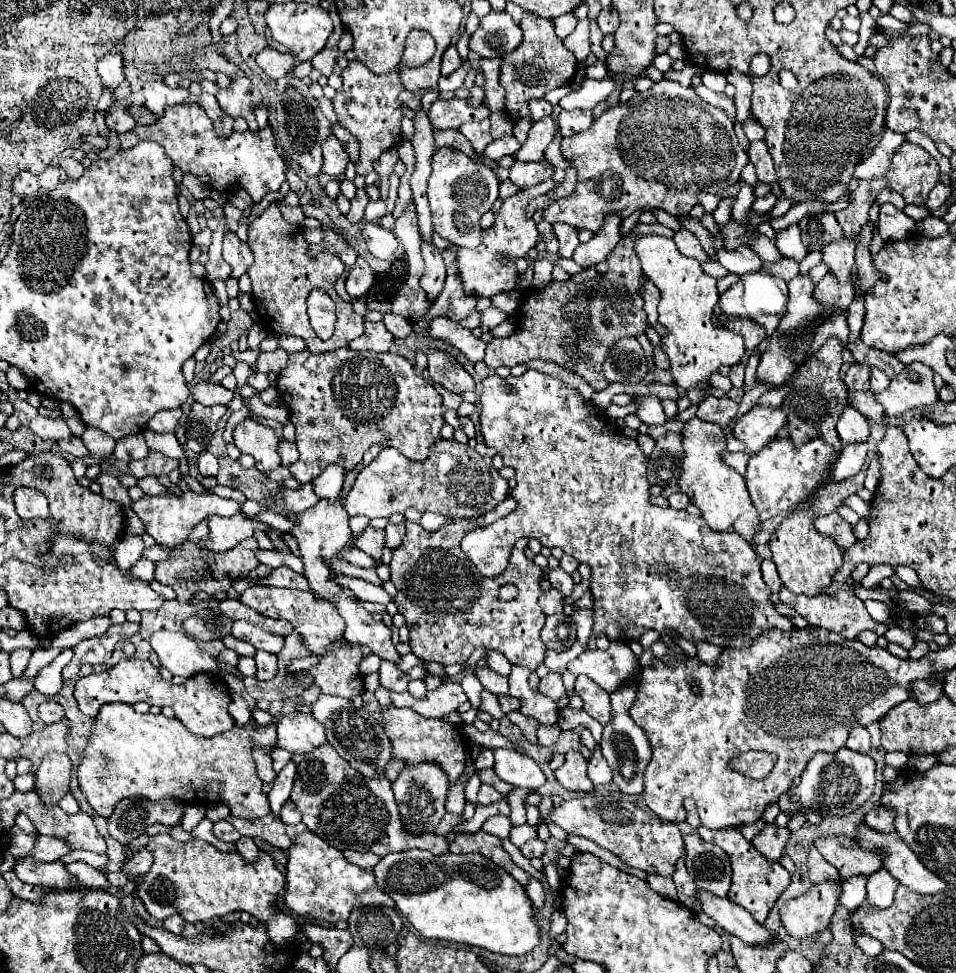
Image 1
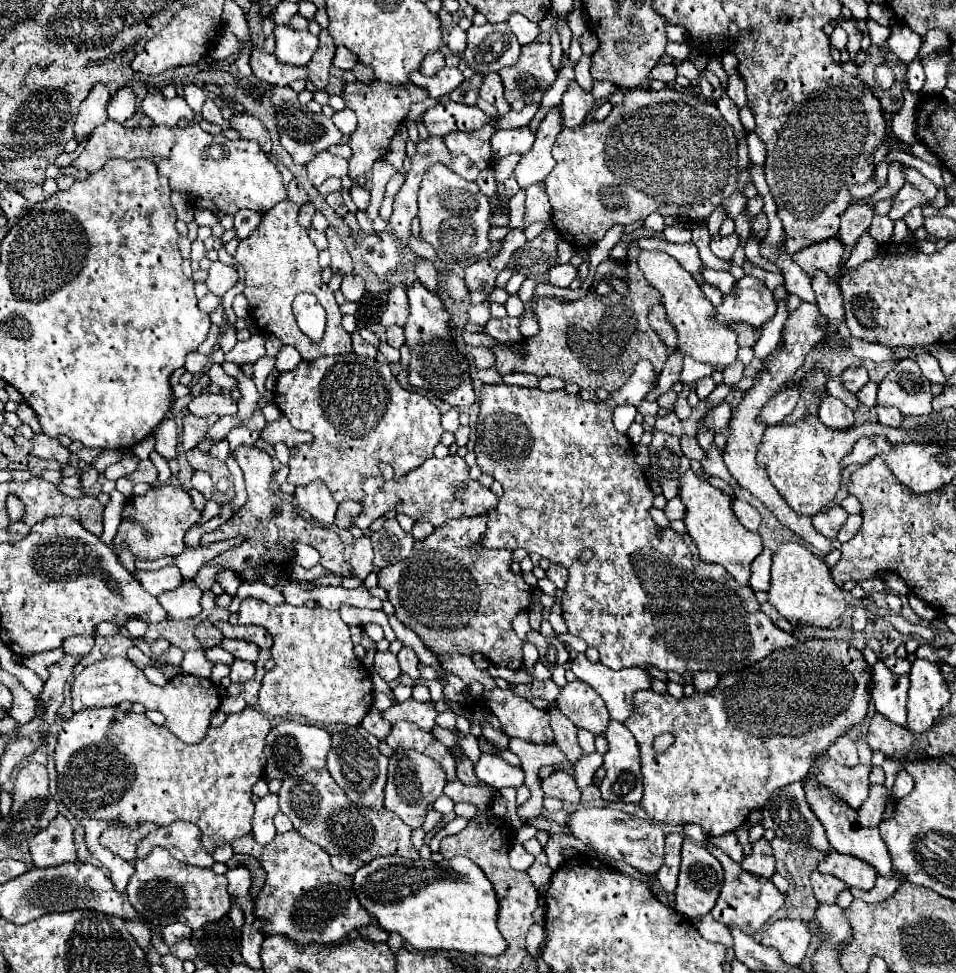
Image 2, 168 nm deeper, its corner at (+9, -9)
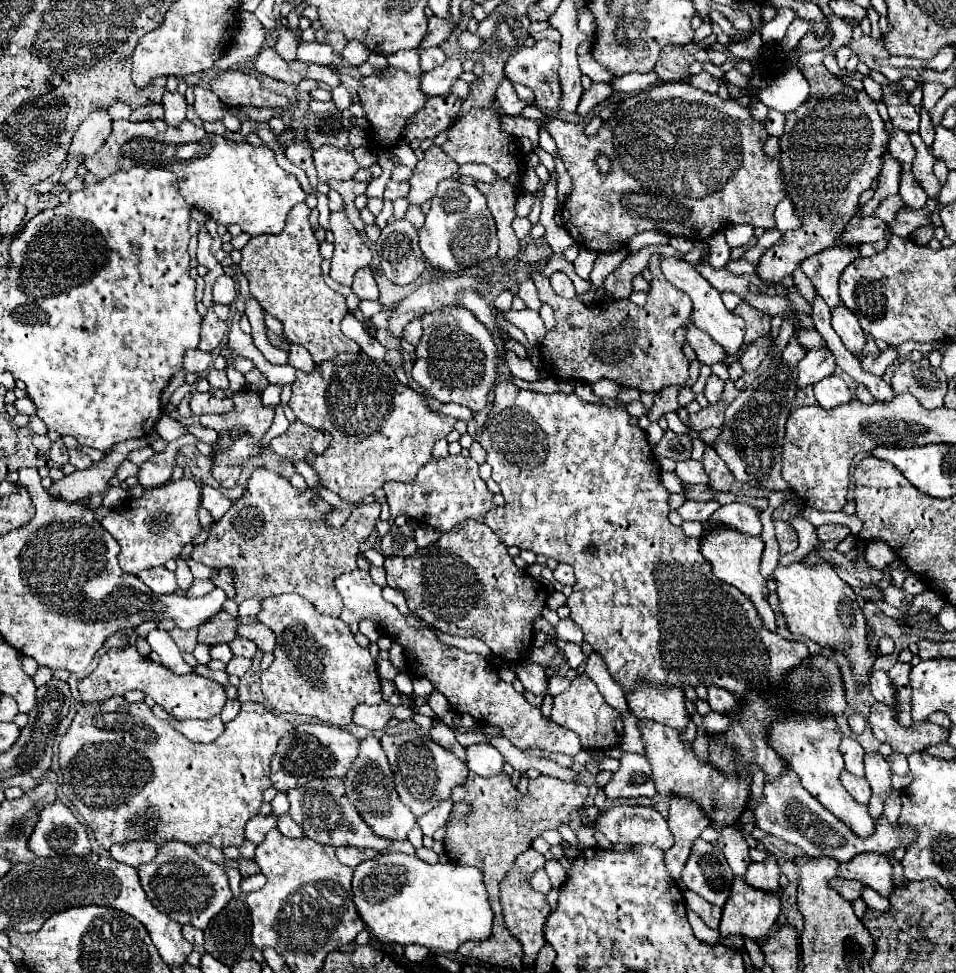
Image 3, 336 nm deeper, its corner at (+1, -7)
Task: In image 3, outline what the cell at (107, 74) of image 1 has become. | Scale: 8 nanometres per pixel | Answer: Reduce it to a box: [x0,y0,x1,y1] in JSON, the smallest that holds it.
[68,110,112,158]

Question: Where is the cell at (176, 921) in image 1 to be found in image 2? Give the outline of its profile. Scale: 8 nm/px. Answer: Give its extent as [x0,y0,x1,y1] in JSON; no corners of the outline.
[162,924,192,946]

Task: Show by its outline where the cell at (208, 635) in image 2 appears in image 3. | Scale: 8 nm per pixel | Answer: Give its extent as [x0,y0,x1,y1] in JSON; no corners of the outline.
[198,610,238,646]

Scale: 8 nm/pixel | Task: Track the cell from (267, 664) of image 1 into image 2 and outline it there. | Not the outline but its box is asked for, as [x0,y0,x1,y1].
[230,660,256,682]

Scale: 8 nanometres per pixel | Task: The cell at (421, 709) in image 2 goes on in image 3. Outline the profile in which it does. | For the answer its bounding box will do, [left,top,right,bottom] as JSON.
[354,702,414,730]

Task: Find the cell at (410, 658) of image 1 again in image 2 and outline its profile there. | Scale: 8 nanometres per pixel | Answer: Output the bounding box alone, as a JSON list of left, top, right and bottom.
[374,652,402,682]

